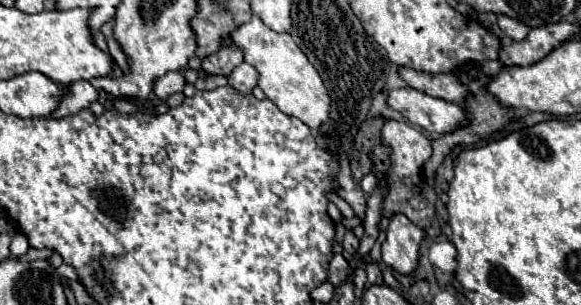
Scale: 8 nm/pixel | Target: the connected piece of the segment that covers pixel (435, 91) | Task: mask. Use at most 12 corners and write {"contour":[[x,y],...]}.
{"contour":[[399,67],[409,87],[463,103],[467,87],[455,73],[433,75]]}

